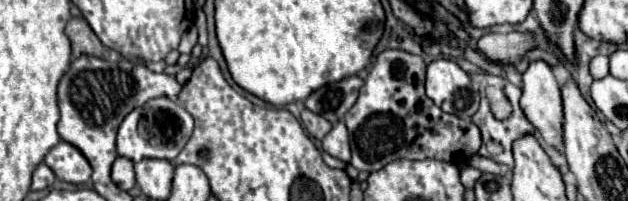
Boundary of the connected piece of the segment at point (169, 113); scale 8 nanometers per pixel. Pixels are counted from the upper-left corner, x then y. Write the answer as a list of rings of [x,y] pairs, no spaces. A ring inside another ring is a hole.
[[[168,97],[150,99],[148,103],[144,103],[142,107],[136,107],[132,113],[126,115],[126,119],[118,129],[116,149],[118,149],[118,155],[128,157],[130,161],[140,161],[142,157],[172,161],[188,143],[192,129],[194,129],[194,119],[184,107],[170,101]]]

